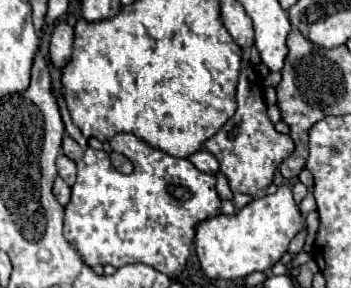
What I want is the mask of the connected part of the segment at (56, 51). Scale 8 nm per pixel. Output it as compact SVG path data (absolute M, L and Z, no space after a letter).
M56 23L50 35L50 59L56 67L64 67L72 55L74 29L68 23Z

